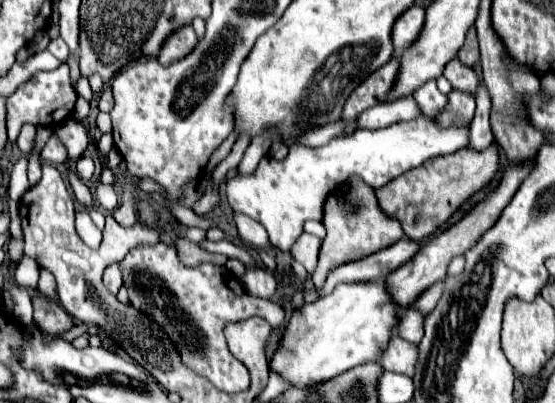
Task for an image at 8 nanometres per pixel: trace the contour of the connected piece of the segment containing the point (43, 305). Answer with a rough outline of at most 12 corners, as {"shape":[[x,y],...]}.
{"shape":[[33,293],[35,325],[45,333],[73,327],[65,309],[47,295]]}

